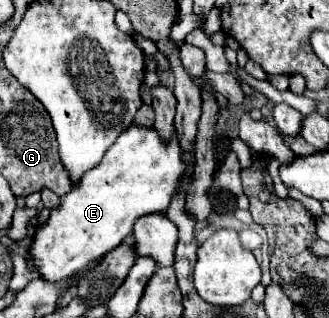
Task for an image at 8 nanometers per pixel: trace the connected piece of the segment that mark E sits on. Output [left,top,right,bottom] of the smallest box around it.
[28,129,184,281]

